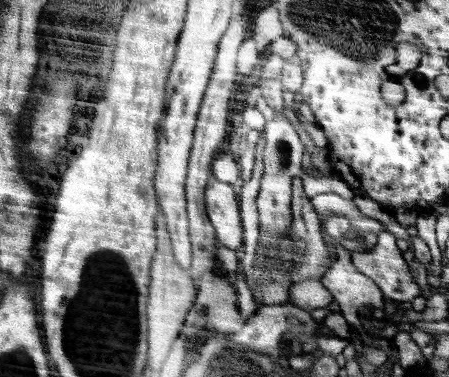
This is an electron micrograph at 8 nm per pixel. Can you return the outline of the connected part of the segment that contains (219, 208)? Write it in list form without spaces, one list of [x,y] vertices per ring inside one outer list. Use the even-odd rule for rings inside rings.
[[[216,176],[210,178],[209,184],[206,204],[218,236],[228,248],[238,248],[242,244],[242,222],[234,186],[228,182],[220,182]]]

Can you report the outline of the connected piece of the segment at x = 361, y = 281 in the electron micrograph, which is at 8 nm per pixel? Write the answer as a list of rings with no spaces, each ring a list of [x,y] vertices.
[[[324,234],[324,238],[326,238],[328,244],[332,246],[332,250],[336,252],[336,257],[334,257],[334,261],[332,265],[330,265],[330,270],[326,270],[326,274],[322,276],[320,282],[332,293],[333,300],[340,306],[341,314],[348,322],[348,325],[352,328],[358,327],[359,310],[366,305],[372,305],[375,308],[382,307],[385,302],[384,293],[374,280],[354,266],[348,254],[348,250],[342,247],[342,244],[340,244],[336,238],[326,234]]]

